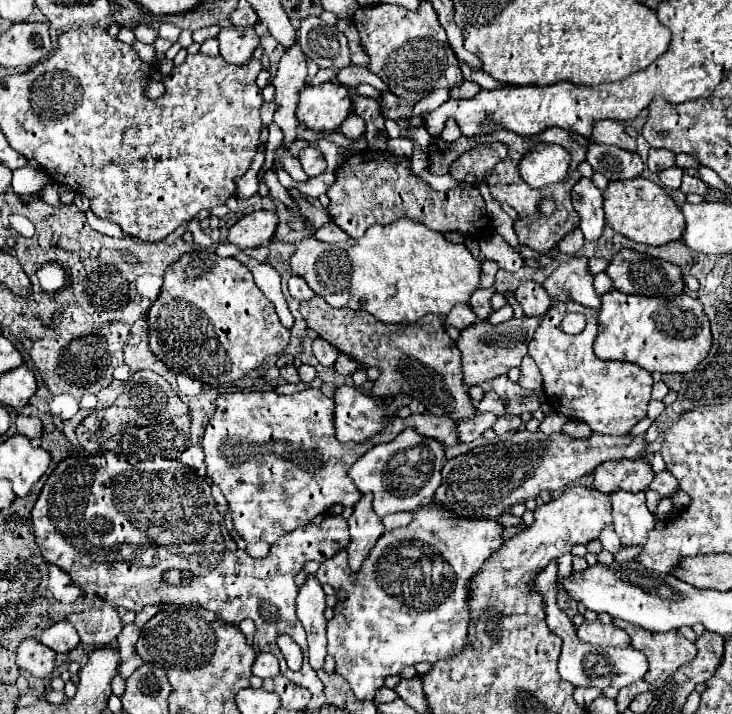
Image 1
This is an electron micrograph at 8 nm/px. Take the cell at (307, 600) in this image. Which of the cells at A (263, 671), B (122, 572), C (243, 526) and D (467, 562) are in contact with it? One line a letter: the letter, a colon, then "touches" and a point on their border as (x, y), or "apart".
A: apart
B: touches (304, 631)
C: apart
D: touches (326, 638)

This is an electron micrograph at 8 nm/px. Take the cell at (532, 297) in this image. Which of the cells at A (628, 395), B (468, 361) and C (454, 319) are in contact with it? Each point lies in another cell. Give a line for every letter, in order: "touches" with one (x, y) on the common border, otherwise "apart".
A: touches (548, 309)
B: touches (534, 315)
C: apart

